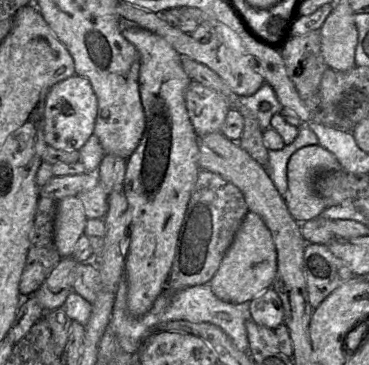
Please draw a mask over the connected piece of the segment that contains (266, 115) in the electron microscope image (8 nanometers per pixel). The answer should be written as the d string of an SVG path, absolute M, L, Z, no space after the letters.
M266 82L253 95L241 96L240 100L256 118L262 130L271 127L272 116L283 108L273 88Z

